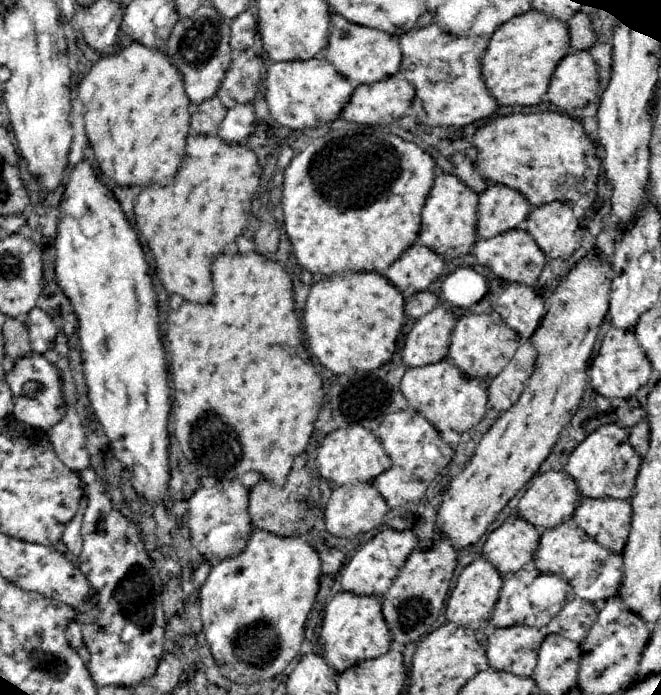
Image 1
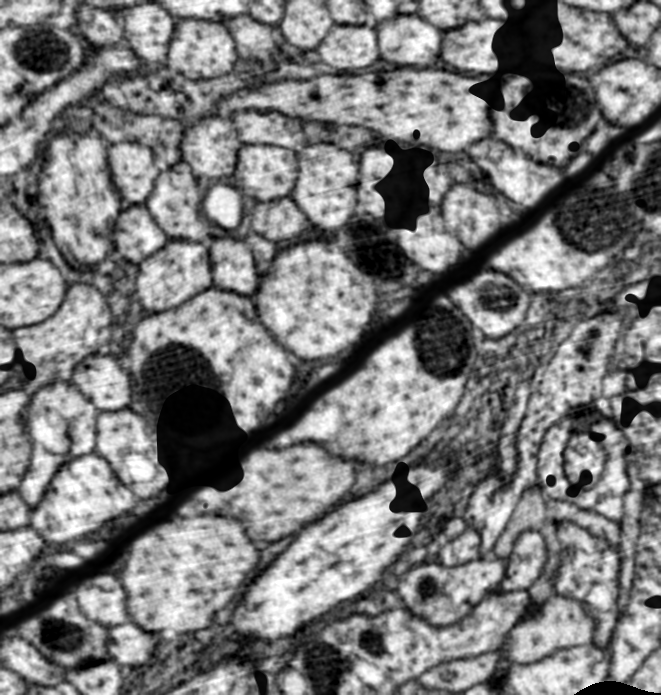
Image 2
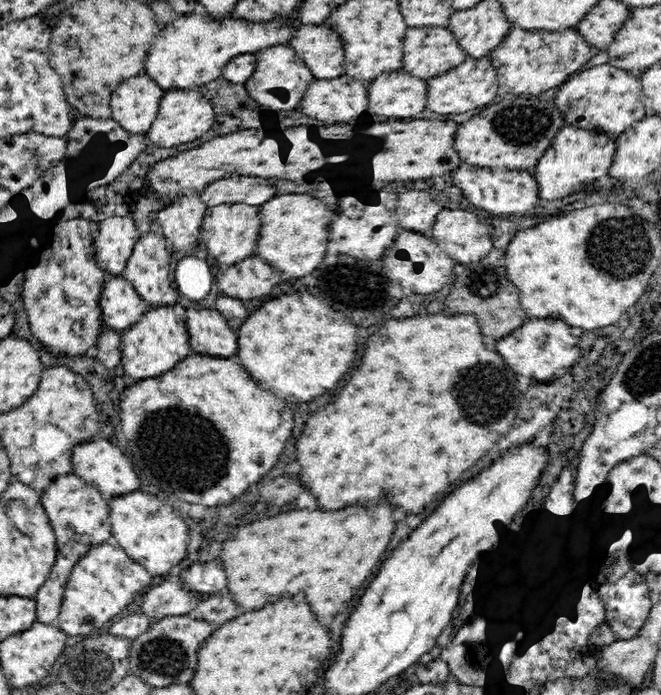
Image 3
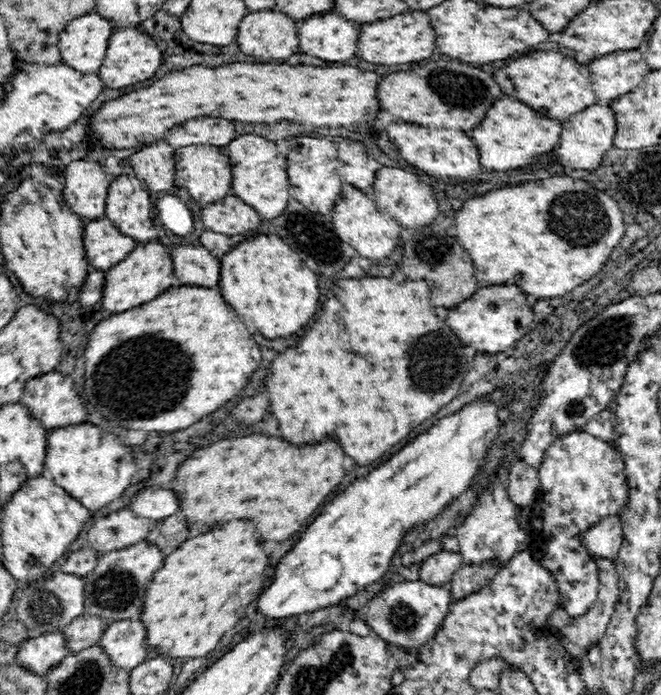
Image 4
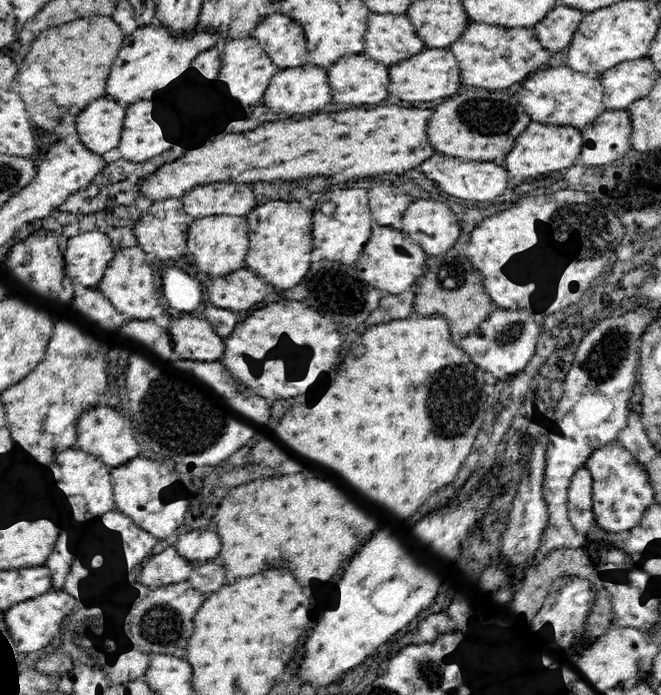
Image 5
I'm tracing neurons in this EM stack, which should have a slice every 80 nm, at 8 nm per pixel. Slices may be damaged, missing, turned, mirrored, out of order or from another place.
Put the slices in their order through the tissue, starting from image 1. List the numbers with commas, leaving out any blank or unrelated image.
1, 4, 3, 5, 2

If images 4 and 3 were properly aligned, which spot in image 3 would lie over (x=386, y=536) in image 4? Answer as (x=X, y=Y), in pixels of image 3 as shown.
(x=453, y=579)

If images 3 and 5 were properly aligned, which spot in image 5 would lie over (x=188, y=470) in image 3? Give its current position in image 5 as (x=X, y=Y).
(x=189, y=433)

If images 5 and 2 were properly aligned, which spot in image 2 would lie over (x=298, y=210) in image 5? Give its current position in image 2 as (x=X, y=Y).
(x=347, y=158)

